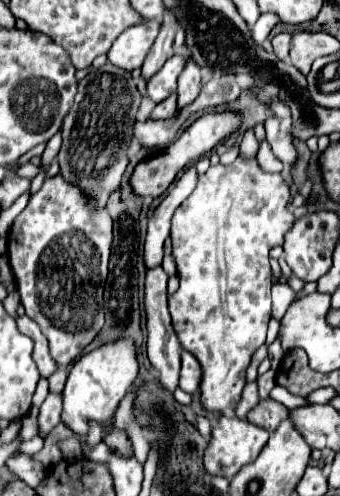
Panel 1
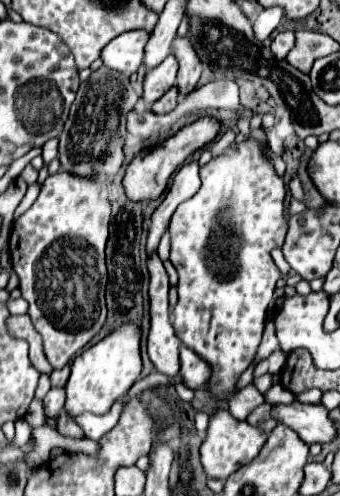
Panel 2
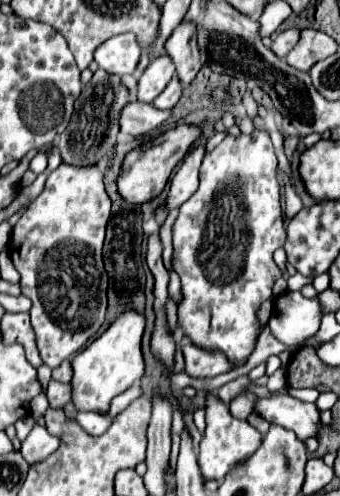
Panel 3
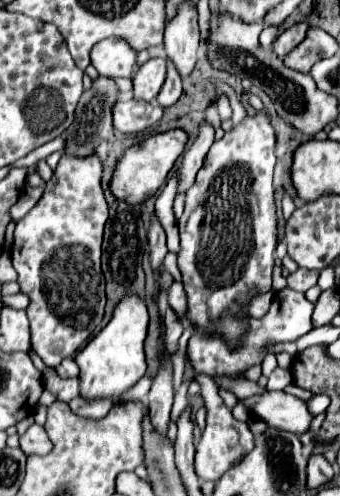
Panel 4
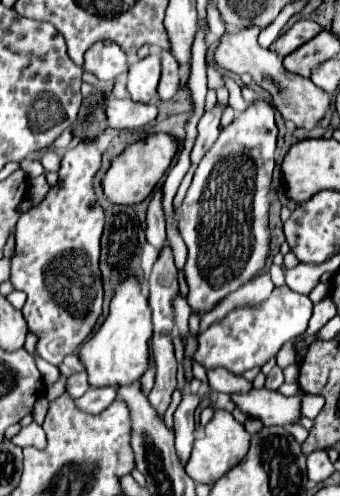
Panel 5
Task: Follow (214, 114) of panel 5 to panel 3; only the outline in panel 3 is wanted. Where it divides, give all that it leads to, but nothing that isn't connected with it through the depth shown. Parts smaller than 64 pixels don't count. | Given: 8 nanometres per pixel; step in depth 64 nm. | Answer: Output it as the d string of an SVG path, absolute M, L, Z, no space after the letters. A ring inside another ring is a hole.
M202 140L198 146L194 146L186 154L186 158L182 160L180 168L176 170L176 174L174 174L172 182L170 182L170 190L168 190L168 198L166 198L168 210L180 206L196 190L198 170L200 170L200 162L202 162L204 154L206 154L206 140Z

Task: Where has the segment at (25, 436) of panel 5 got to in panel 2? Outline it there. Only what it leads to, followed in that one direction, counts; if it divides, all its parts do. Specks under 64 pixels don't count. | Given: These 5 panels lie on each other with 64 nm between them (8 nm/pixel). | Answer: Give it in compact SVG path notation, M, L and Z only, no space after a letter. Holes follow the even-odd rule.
M48 424L34 428L32 430L32 440L34 440L34 450L26 452L24 456L30 464L36 464L36 466L48 462L48 456L50 456L52 448L82 450L82 452L88 452L88 454L96 454L96 448L98 448L98 444L88 440L88 438L82 438L82 440L66 438L66 436L58 434L54 428L50 428Z

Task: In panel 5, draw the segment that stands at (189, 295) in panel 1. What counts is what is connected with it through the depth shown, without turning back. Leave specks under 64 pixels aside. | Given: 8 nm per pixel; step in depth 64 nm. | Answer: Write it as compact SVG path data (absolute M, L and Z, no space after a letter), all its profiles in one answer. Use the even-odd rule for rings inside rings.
M266 100L252 102L232 124L224 126L218 140L200 160L194 180L186 192L182 204L180 234L188 246L188 260L184 266L184 276L190 286L188 304L194 312L204 312L226 294L238 290L250 278L254 278L270 254L270 230L268 230L268 192L274 170L274 150L276 150L278 128L274 124L274 108Z

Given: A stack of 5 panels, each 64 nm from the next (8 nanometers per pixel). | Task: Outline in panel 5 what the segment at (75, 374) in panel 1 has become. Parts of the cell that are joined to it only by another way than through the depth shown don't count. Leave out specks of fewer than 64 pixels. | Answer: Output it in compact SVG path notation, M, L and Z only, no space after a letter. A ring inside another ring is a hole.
M126 276L114 290L110 300L108 316L104 318L98 332L82 344L80 358L88 372L88 382L94 388L132 384L132 380L140 380L144 370L148 368L148 352L152 338L152 322L148 298L142 294L142 286L136 276Z

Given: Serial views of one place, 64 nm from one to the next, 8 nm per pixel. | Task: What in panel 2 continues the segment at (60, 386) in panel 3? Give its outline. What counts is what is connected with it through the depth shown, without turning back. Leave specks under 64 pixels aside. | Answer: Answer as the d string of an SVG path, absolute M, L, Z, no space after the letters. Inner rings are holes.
M52 386L50 392L44 398L44 408L46 408L46 416L58 416L60 410L64 408L64 400L66 400L66 390L64 388L56 388Z

